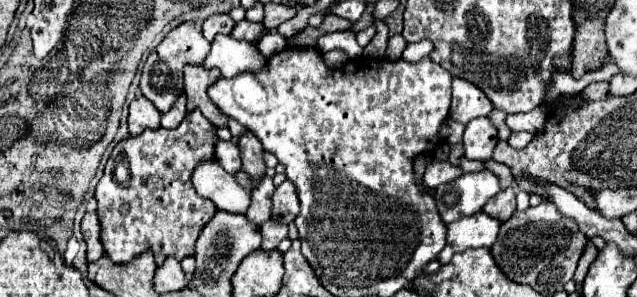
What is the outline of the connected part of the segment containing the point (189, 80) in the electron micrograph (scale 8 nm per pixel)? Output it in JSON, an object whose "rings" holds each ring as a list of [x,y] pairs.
{"rings":[[[186,66],[184,68],[184,90],[188,98],[188,112],[200,110],[216,128],[228,126],[226,114],[208,98],[208,86],[220,78],[220,70],[206,70],[204,66]]]}

